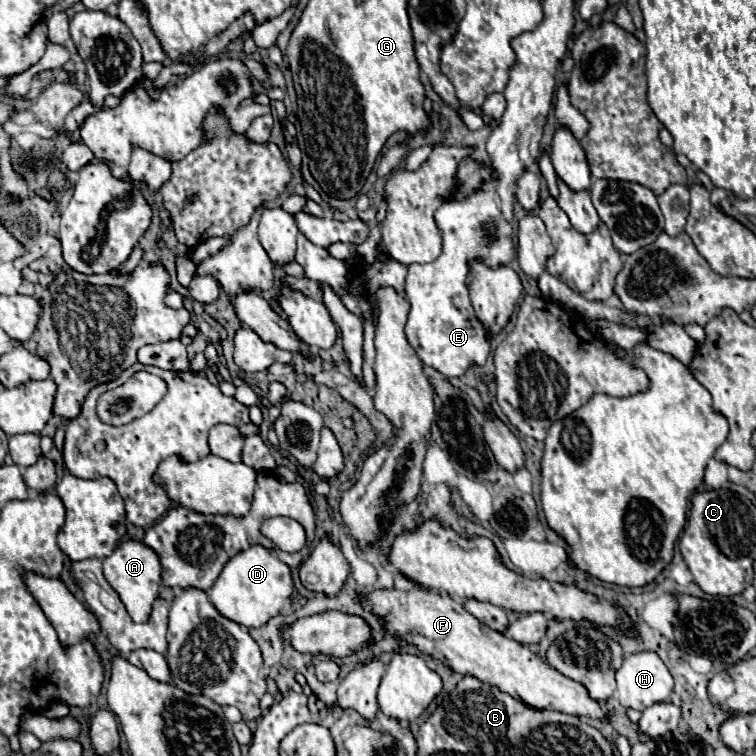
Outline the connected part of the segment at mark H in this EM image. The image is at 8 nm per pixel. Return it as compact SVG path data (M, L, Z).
M637 652L637 654L625 654L623 666L615 674L617 678L617 690L615 696L621 702L623 708L633 708L643 712L645 708L659 704L659 702L671 702L673 694L673 678L667 670L667 666L661 662L661 658L655 652Z

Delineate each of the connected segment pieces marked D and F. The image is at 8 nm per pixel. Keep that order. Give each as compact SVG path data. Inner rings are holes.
M257 544L239 552L225 564L223 572L219 574L217 582L207 592L207 596L211 604L219 610L219 614L251 630L267 624L273 616L277 616L285 600L289 600L291 592L293 592L293 580L289 566L283 564L273 552Z
M423 588L411 592L375 590L363 606L365 610L385 616L387 630L395 638L403 638L409 644L415 644L423 654L429 654L443 664L447 662L453 672L461 676L473 676L485 684L493 684L501 688L501 692L507 692L533 708L549 708L563 714L589 718L603 718L607 714L601 710L599 702L589 698L587 690L579 682L573 682L553 670L523 644L507 638L501 632L493 632L493 628L485 628L485 624L471 616L461 604L453 602L447 594Z

